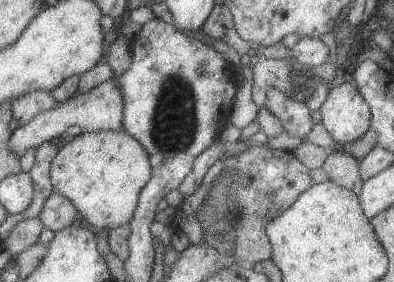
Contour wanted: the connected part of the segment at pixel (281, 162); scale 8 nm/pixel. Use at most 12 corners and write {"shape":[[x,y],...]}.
{"shape":[[279,145],[225,162],[196,217],[233,237],[251,266],[271,259],[267,223],[314,184]]}

